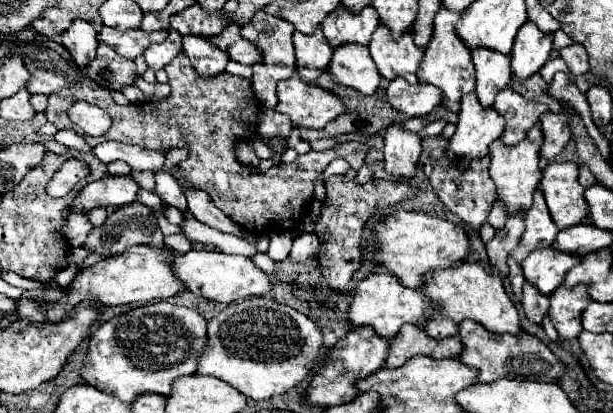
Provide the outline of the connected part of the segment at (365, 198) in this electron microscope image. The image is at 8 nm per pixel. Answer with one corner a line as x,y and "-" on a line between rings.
345,175
329,177
325,189
327,189
325,209
321,211
321,219
315,223
315,231
321,237
319,265
331,289
347,291
353,273
361,265
361,233
369,217
375,215
375,209
385,209
397,201
415,197
415,189
405,181
383,181
383,179
373,179
365,185
355,185
355,181
347,179

